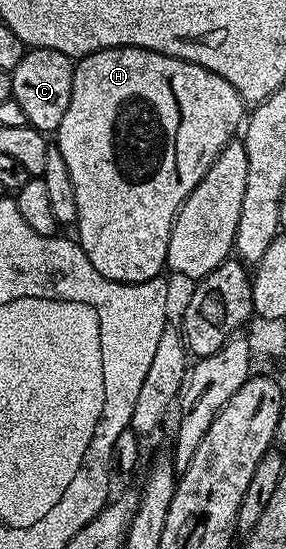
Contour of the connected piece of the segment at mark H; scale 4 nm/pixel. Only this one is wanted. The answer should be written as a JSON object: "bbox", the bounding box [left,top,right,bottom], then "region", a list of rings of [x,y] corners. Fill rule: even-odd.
{"bbox":[57,47,245,284],"region":[[[129,47],[106,48],[82,57],[75,64],[69,110],[61,118],[57,147],[69,166],[77,194],[77,243],[93,267],[122,284],[156,279],[167,263],[171,227],[179,207],[244,120],[245,105],[237,90],[225,78],[187,60]]]}

